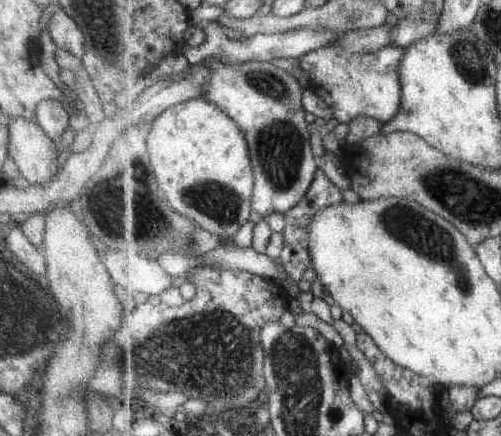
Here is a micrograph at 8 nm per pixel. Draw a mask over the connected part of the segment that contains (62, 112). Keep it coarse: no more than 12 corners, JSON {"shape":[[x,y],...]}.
{"shape":[[43,99],[35,123],[54,141],[69,126],[62,101]]}

